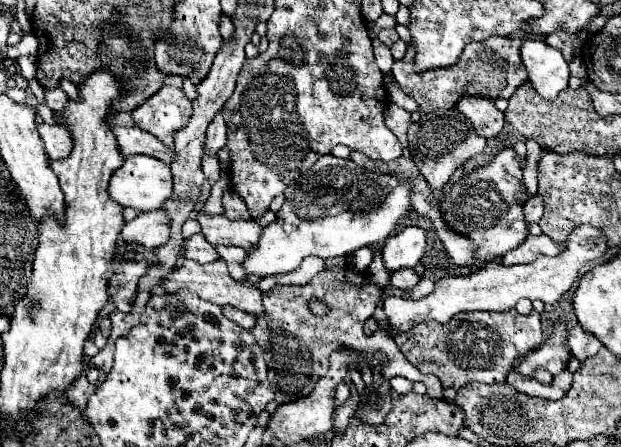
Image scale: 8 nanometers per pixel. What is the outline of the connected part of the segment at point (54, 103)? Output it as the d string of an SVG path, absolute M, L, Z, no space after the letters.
M43 86L43 92L45 92L45 102L51 110L63 110L63 106L67 104L67 94L61 88L45 90L45 86Z

